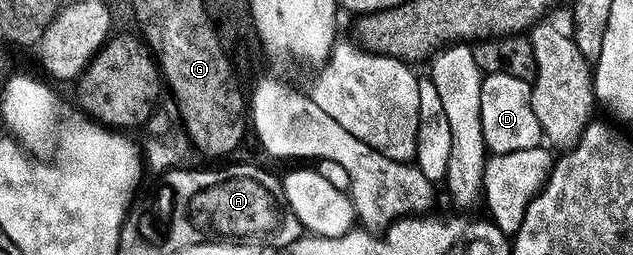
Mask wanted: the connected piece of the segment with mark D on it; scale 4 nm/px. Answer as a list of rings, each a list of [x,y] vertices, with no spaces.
[[[513,74],[484,75],[481,86],[481,130],[488,153],[497,156],[539,148],[544,134],[537,122],[537,114],[533,114],[531,84],[521,78],[513,78]]]

